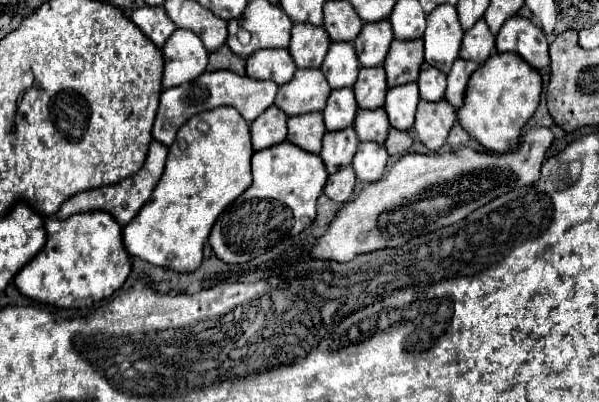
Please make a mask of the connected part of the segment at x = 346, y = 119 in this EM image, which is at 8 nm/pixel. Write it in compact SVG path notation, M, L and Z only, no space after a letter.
M333 89L323 109L327 131L339 131L351 127L355 115L357 115L357 105L351 89Z

